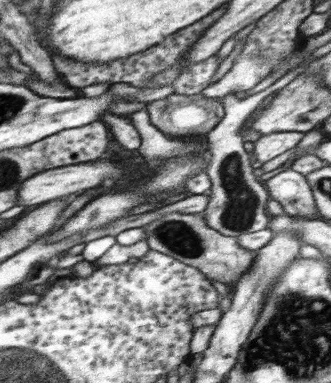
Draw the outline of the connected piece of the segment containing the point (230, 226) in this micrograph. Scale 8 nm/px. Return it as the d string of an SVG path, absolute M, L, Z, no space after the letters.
M307 62L291 68L265 90L246 98L239 99L233 93L221 97L223 116L209 133L205 134L210 156L208 156L208 165L206 165L204 171L210 177L211 186L208 190L210 199L207 201L207 207L204 209L203 218L212 229L219 231L220 234L224 234L226 237L238 238L238 235L255 233L265 229L268 223L266 202L270 200L269 194L262 182L256 180L256 177L252 174L253 169L250 166L248 154L244 150L242 136L238 134L238 129L240 129L244 119L256 109L266 95L287 85L304 71L306 64Z

